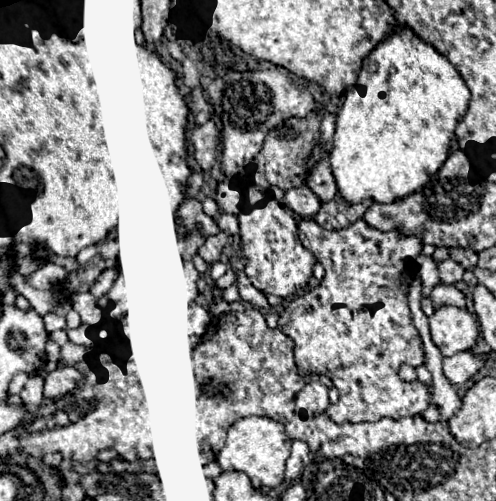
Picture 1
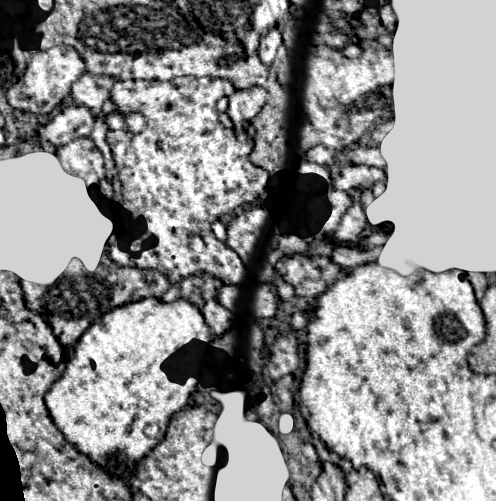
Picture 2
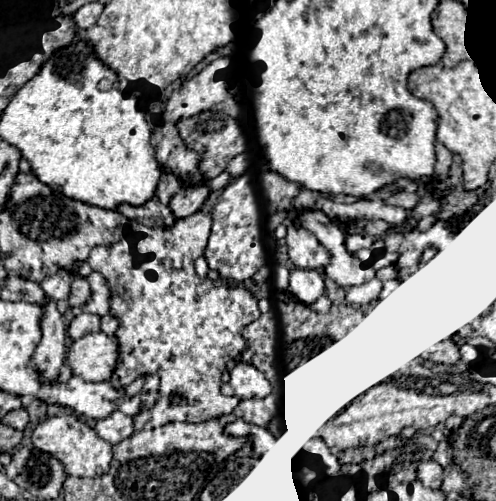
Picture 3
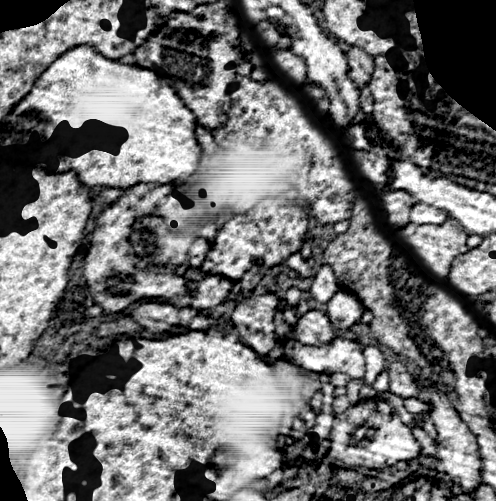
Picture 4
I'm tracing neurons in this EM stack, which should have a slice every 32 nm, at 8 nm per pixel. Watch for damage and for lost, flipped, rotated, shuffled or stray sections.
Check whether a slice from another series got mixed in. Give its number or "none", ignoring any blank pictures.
none

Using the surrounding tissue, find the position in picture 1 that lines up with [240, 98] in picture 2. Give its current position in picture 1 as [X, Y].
[318, 403]

